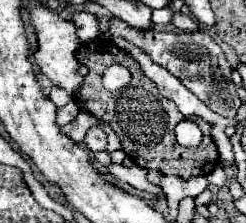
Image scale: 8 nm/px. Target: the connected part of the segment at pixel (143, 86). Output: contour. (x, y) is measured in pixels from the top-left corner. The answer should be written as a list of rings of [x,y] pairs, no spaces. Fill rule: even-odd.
[[[95,38],[93,42],[81,44],[81,48],[77,48],[77,60],[79,60],[79,64],[85,64],[91,68],[89,76],[85,76],[85,86],[81,86],[81,92],[77,94],[77,106],[81,110],[105,120],[105,124],[109,124],[115,130],[115,134],[119,136],[121,148],[131,160],[135,160],[137,164],[143,164],[143,166],[151,164],[151,170],[157,168],[165,176],[179,176],[183,180],[189,180],[193,176],[207,176],[217,166],[219,154],[217,154],[217,146],[209,134],[211,126],[197,116],[183,116],[177,110],[175,102],[171,102],[159,94],[157,86],[143,74],[139,64],[127,52],[117,48],[113,42]],[[113,64],[121,64],[131,72],[131,84],[119,92],[109,92],[101,84],[101,76],[103,76],[105,68],[113,66]],[[181,120],[191,120],[203,130],[203,140],[197,148],[183,148],[177,144],[175,126]]]

